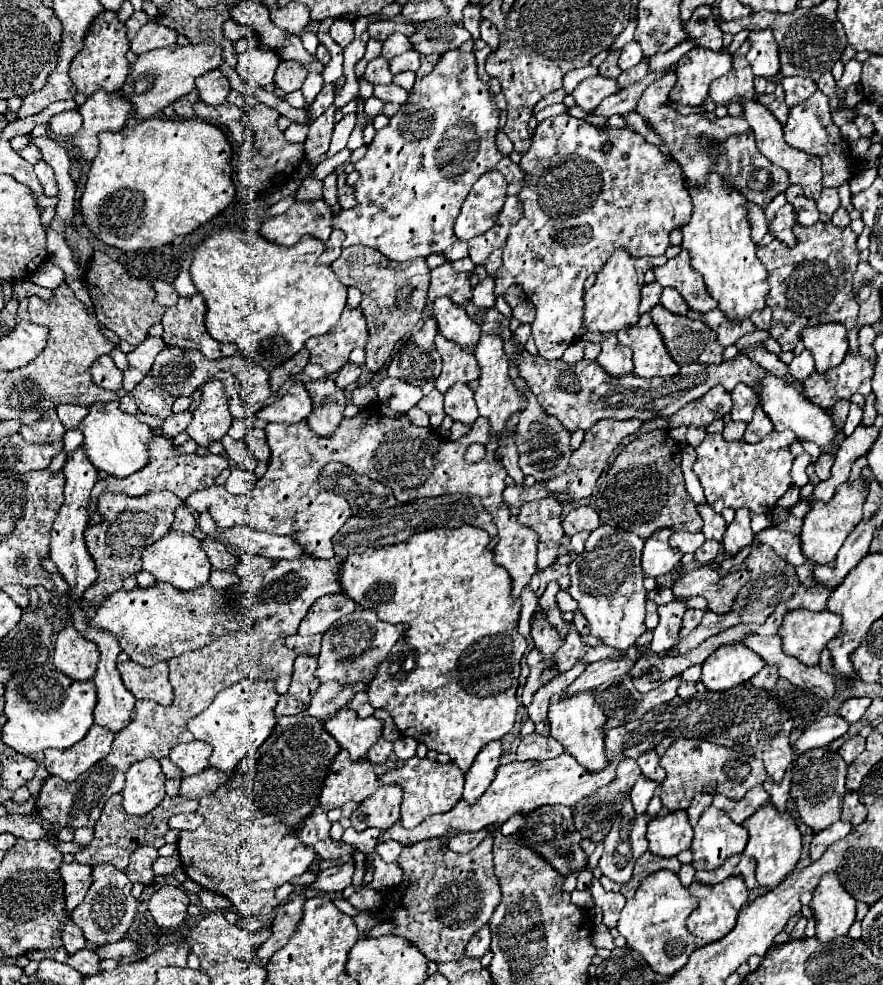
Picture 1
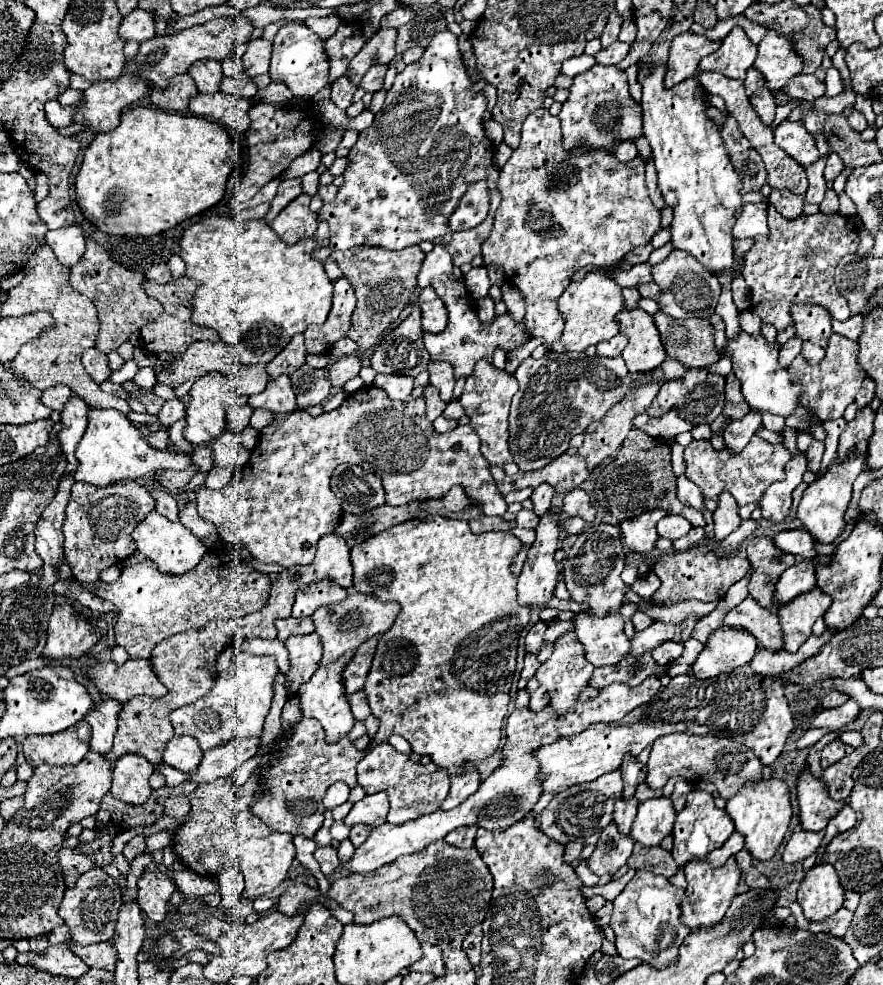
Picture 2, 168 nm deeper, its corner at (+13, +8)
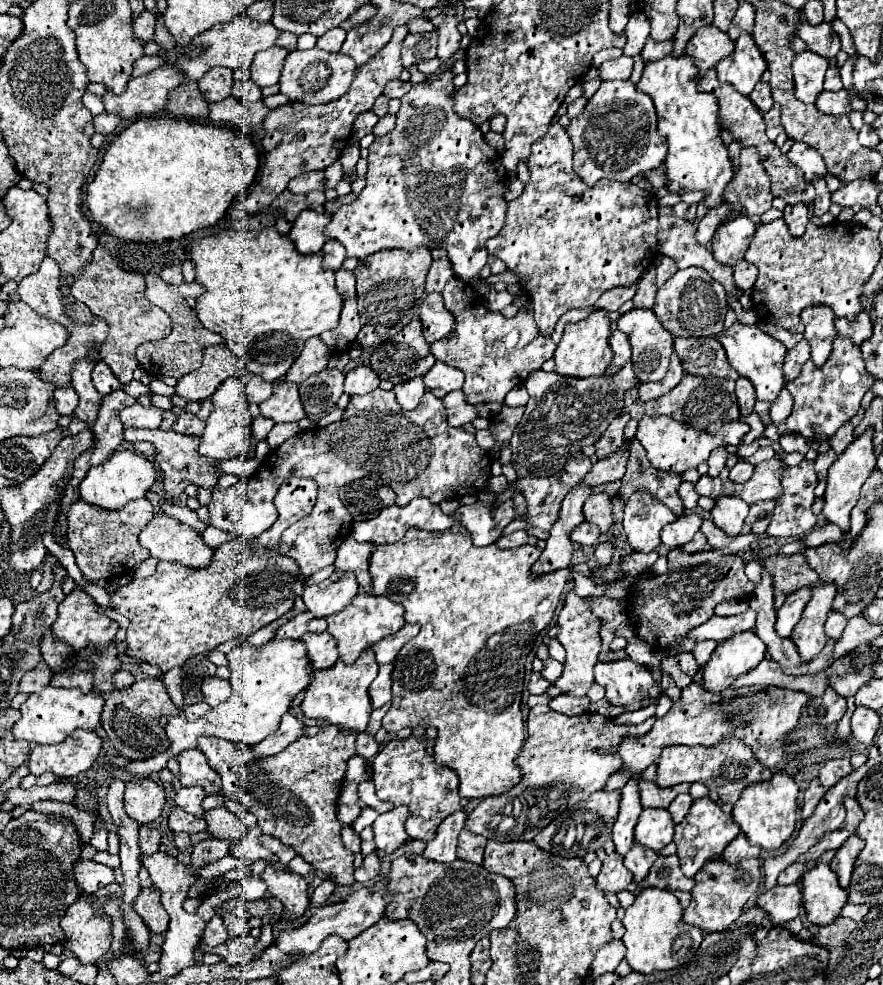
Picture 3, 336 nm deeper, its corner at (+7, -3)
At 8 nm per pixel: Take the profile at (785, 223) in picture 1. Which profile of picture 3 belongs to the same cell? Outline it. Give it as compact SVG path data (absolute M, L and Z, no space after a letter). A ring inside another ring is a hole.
M736 216L734 220L720 224L712 236L714 260L734 268L736 262L744 260L744 254L754 238L754 232L756 224L746 216Z

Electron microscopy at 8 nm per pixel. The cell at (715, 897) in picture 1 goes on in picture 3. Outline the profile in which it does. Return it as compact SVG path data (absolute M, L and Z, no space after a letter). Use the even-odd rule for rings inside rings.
M724 858L706 862L704 868L694 876L696 886L692 888L692 902L684 910L684 922L698 926L702 932L720 932L726 930L740 914L744 904L754 896L760 886L760 860L748 858L738 864L728 864Z

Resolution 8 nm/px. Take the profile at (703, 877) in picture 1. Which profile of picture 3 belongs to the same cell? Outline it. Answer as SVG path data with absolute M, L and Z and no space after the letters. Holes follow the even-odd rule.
M740 832L740 834L728 844L728 848L722 852L722 858L724 858L726 862L730 862L730 864L738 864L742 858L754 858L754 856L758 856L760 852L762 852L762 848L760 848L760 846L752 846L752 844L748 842L746 834Z

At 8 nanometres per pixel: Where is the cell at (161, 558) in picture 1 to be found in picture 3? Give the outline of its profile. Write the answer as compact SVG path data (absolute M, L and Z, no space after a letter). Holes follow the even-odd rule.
M166 514L154 516L138 538L154 558L178 562L188 568L208 566L214 554L214 550L204 544L200 532Z

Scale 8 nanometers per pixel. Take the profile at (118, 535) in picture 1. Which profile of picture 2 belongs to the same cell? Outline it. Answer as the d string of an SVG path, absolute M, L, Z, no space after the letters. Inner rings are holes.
M76 481L66 507L64 519L64 557L72 569L74 579L82 587L94 587L100 583L100 573L112 565L122 563L130 553L136 551L130 533L138 523L144 521L148 513L156 507L150 491L136 483L114 483L108 487L98 487L90 483Z

